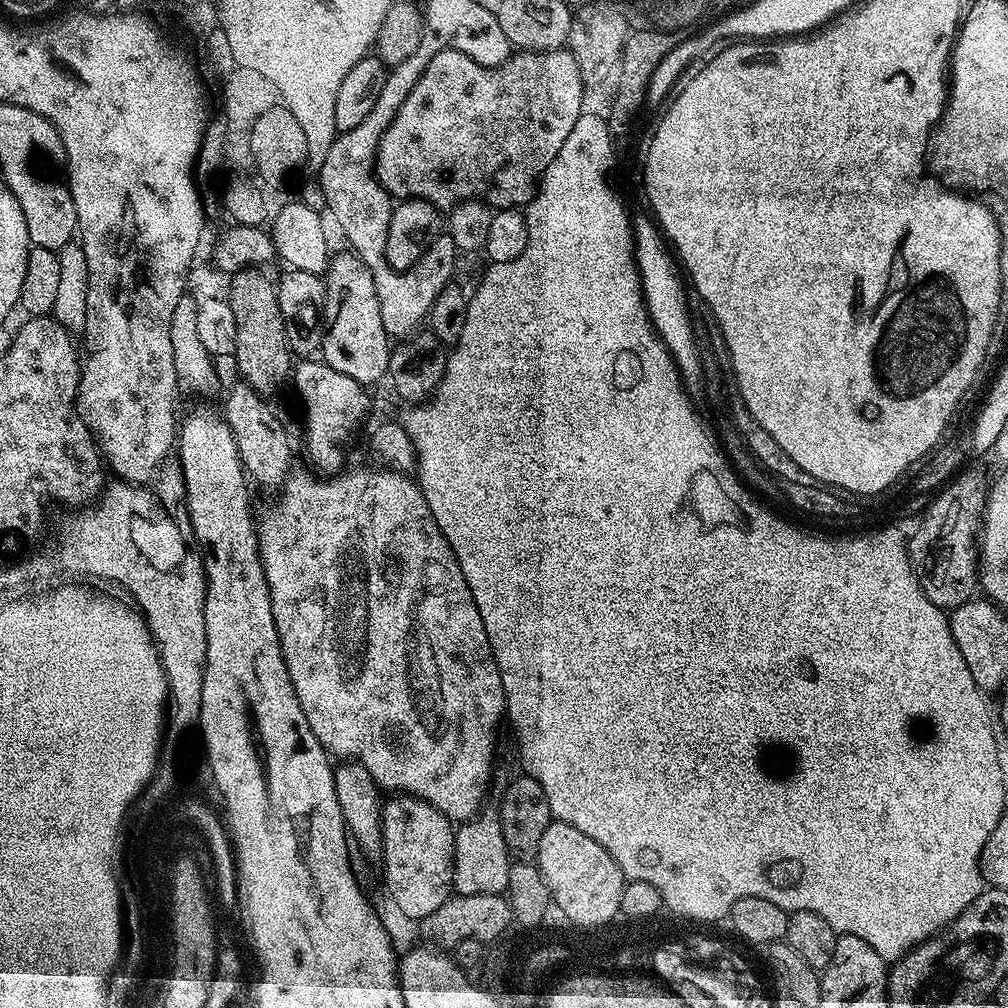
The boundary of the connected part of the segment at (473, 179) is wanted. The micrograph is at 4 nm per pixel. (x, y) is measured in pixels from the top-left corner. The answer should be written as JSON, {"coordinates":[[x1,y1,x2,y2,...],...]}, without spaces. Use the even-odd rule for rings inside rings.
{"coordinates":[[567,47,556,48,553,52,526,52,517,51,509,56,505,64,500,64,496,68,483,68,478,62,474,62,466,54,455,52,453,48,442,50,430,58,426,70,422,70,422,78,414,82,414,90,406,94,406,102,394,114,394,122,382,134,380,145,376,151,376,180,387,190,388,195,397,201,402,200,425,200,430,202,438,209,451,210,460,201,483,201,493,209,517,208,527,206,532,197,535,196,538,181,543,176,550,162,562,150,562,142,574,130,574,122,578,122,581,112,584,111,584,98,586,87,582,80,582,74,578,62,576,61,575,51]]}

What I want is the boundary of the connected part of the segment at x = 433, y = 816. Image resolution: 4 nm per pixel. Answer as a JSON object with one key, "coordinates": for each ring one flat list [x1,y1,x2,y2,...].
{"coordinates":[[393,795,383,801,384,880,396,908,404,916,422,922,453,895,452,871,456,833,453,821,430,802,416,796]]}

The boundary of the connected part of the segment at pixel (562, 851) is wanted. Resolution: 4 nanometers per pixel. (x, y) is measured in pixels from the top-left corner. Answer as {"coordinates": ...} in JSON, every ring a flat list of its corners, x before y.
{"coordinates":[[553,819,546,826,546,834,542,834,542,842,538,842,534,860,548,887,551,903,558,912,568,912,572,920,582,920,584,924,596,924,605,917,612,921,617,919,626,877,618,862,614,862,614,858,610,858,608,851,598,846,594,838,582,834,582,830,575,826]]}

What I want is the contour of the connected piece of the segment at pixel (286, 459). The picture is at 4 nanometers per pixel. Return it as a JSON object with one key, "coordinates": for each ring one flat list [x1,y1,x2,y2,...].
{"coordinates":[[237,383,229,390,228,397,224,400,223,418,234,434,234,442,238,446,245,473,255,483,257,480,264,488,279,489,288,479,290,469,293,467,291,466,292,448,288,445,288,432,263,395,256,392,248,383]]}

